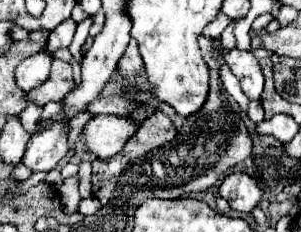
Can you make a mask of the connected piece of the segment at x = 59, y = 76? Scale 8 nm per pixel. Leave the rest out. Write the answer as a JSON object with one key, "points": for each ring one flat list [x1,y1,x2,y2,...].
{"points":[[53,59,47,83,35,87,35,91,31,91,29,97,39,105,45,105,49,101,61,101,71,87,73,87,73,65,61,59]]}

